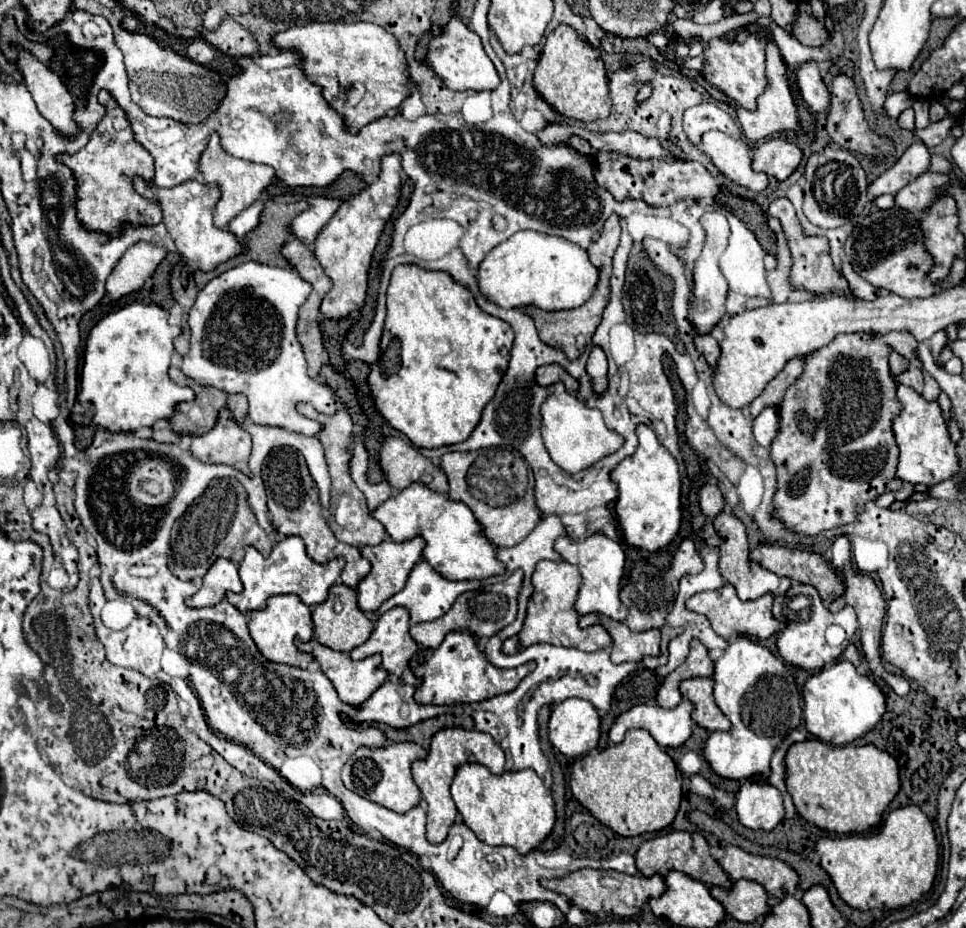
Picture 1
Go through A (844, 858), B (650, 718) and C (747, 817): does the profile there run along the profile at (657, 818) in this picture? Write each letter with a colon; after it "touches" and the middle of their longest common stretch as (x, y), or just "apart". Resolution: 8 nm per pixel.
A: apart
B: touches (646, 730)
C: apart

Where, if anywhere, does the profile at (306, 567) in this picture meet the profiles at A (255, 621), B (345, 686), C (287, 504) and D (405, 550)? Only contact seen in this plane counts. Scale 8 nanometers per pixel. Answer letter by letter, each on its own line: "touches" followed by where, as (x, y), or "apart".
A: touches (282, 594)
B: apart
C: touches (306, 551)
D: apart

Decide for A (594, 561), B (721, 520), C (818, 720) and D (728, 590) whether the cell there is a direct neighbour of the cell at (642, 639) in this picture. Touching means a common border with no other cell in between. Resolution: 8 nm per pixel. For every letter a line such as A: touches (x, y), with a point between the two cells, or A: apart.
A: touches (612, 618)
B: apart
C: apart
D: apart

